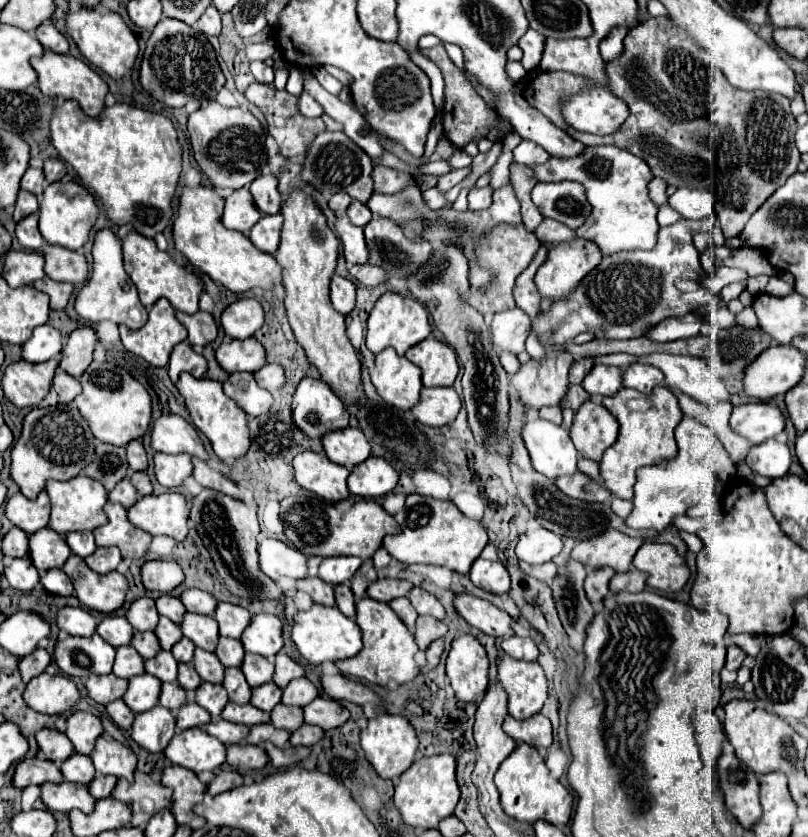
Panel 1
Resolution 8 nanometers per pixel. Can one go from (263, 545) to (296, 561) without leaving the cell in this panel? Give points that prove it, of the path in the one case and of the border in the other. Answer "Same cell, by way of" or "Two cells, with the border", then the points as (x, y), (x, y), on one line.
Same cell, by way of (280, 552)

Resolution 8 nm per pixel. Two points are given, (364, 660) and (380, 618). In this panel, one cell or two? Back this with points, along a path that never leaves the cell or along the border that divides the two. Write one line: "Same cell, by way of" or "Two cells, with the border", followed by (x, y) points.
Same cell, by way of (364, 658), (376, 652), (391, 631)

